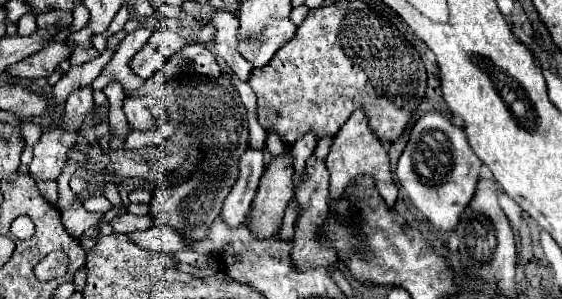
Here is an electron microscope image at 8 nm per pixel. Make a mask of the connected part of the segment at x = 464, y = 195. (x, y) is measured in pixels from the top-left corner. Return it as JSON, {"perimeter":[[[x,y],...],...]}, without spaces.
{"perimeter":[[[429,111],[413,125],[409,143],[399,157],[395,175],[411,205],[419,209],[437,231],[453,231],[459,225],[461,213],[477,191],[481,165],[481,159],[475,157],[467,143],[463,127],[455,127],[451,119],[437,111]]]}

